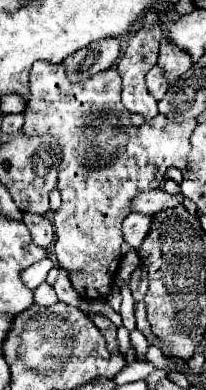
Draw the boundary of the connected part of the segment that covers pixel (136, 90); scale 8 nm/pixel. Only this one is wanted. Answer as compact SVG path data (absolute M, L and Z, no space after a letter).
M160 27L140 29L126 47L126 53L118 61L118 73L124 81L122 87L122 103L130 113L140 113L146 119L158 115L156 101L150 97L146 89L146 73L156 65L160 51Z

